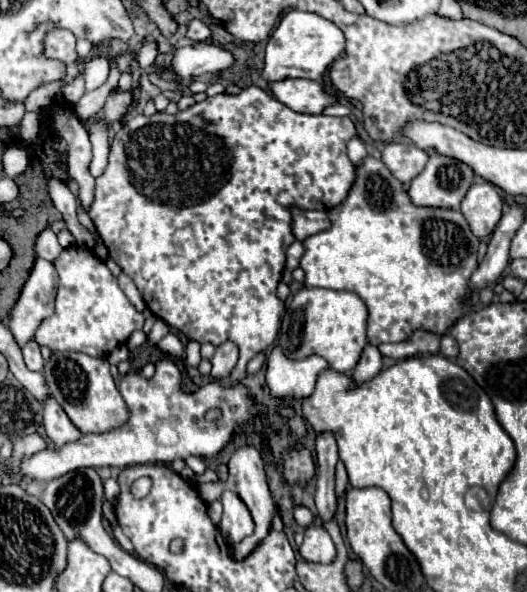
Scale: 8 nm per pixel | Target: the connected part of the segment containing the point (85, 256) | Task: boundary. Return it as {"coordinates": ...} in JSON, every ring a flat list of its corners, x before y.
{"coordinates":[[80,246,64,248,54,262,60,286,56,294,56,312,42,322,34,340,52,352,84,352,88,356,108,356,114,348,122,346,134,330,140,330,150,310,138,312,134,304,120,290,116,276,92,252]]}

